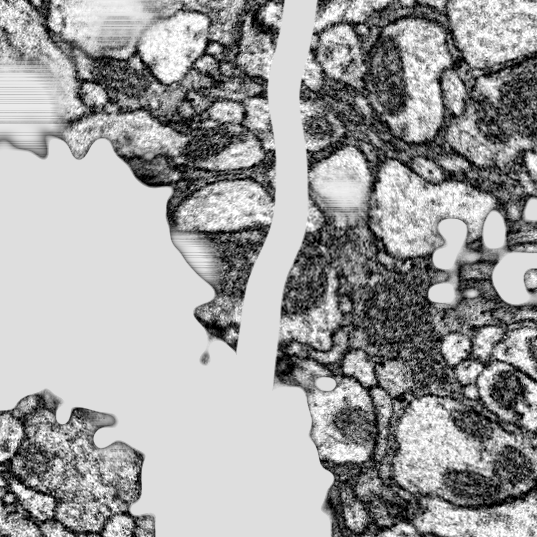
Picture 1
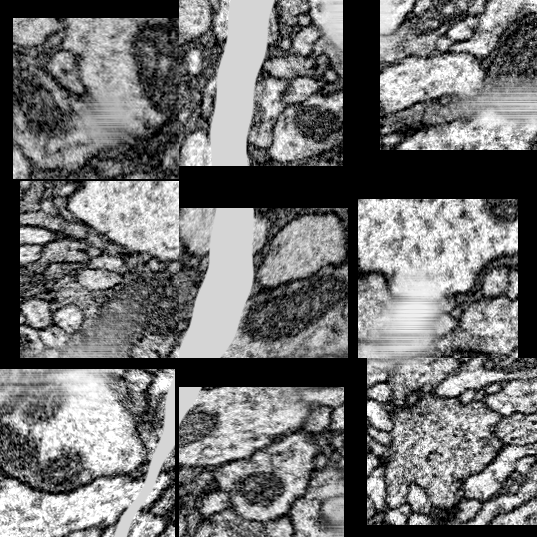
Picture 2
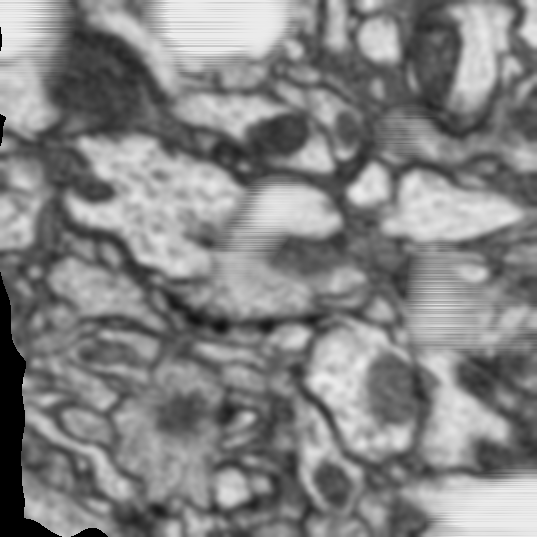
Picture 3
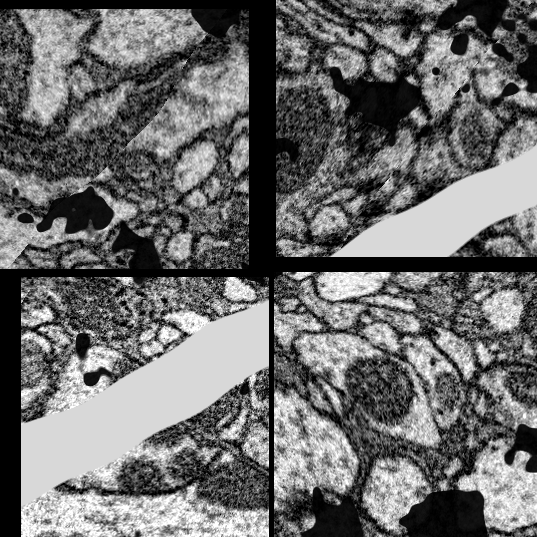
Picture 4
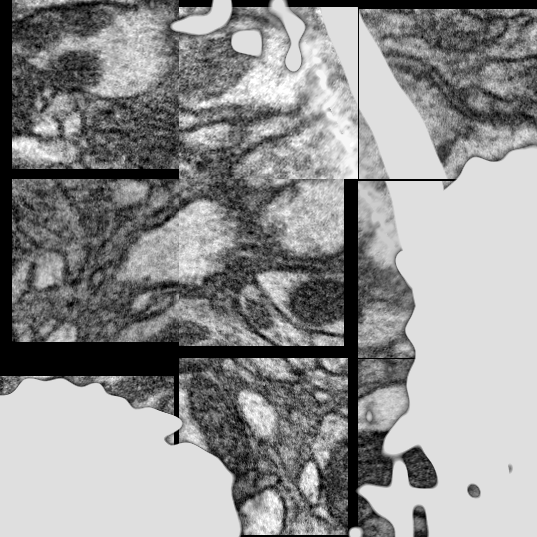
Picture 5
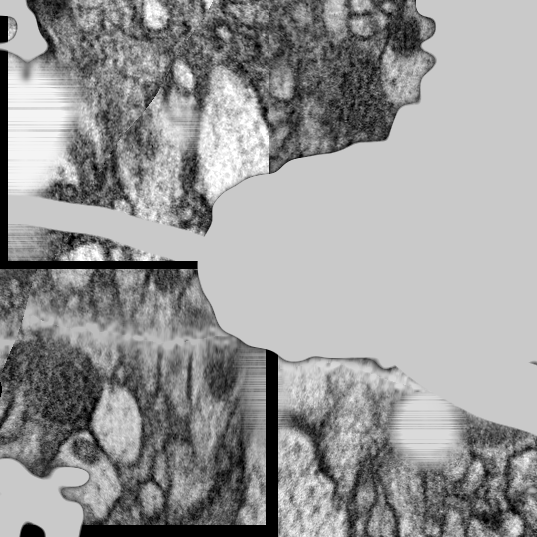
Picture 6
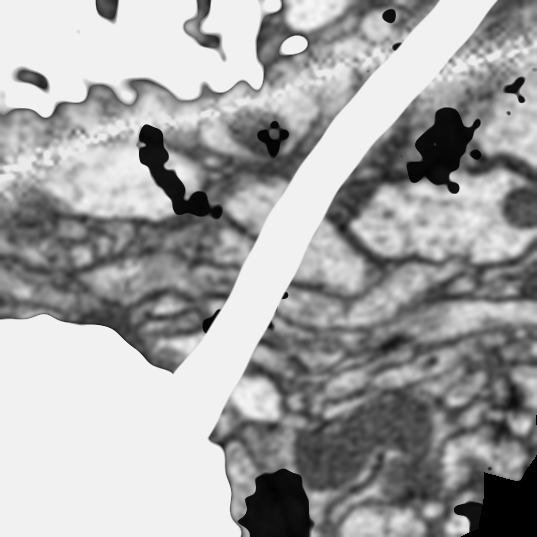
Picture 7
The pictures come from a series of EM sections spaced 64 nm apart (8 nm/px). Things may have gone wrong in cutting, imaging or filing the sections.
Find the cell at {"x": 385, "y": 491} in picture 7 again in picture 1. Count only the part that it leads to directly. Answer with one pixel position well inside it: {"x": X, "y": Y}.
{"x": 1, "y": 439}

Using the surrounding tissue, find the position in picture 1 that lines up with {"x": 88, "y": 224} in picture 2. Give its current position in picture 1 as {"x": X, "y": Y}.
{"x": 474, "y": 239}

